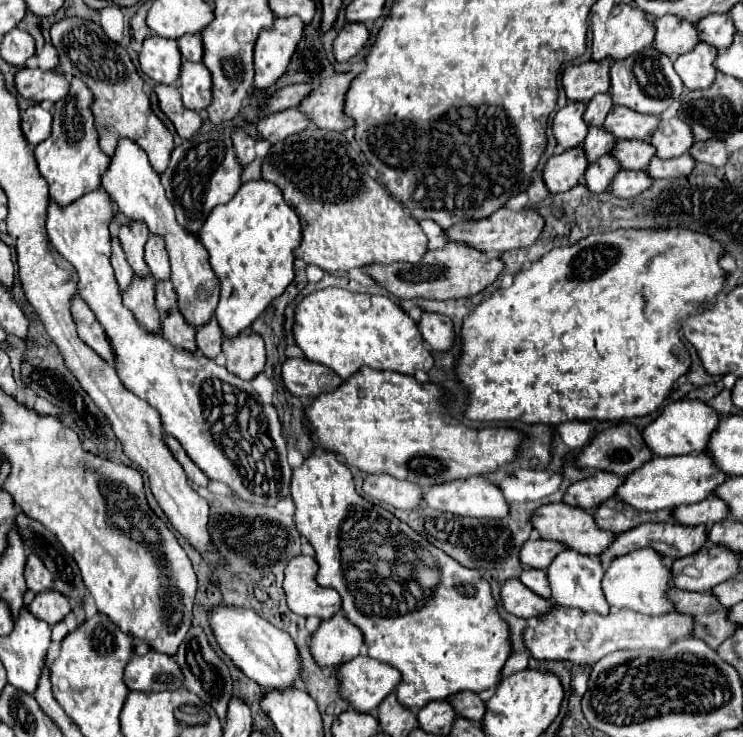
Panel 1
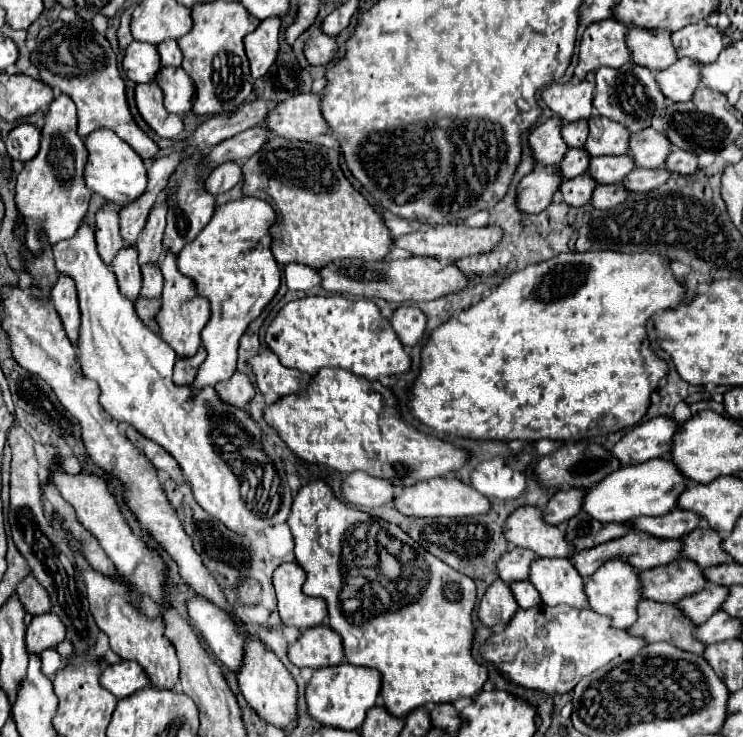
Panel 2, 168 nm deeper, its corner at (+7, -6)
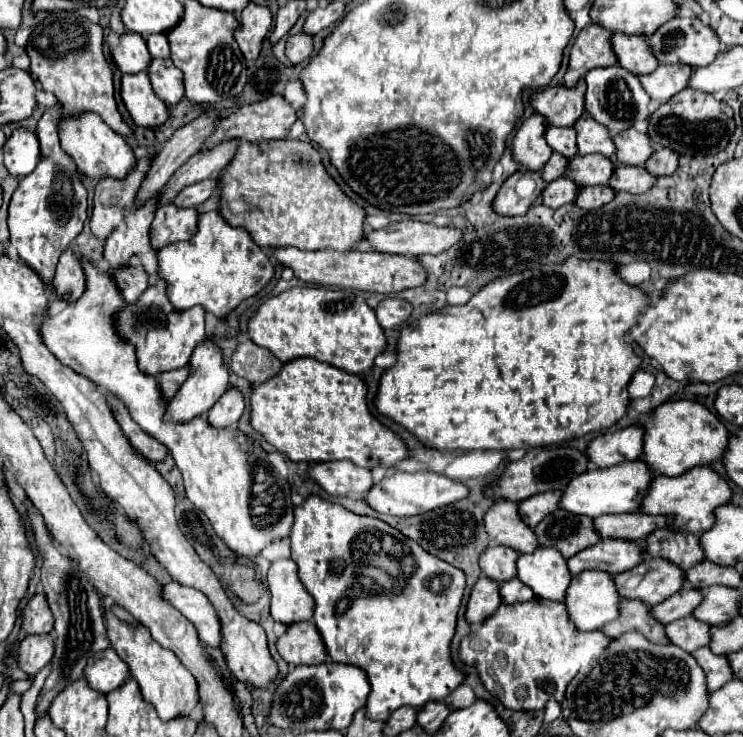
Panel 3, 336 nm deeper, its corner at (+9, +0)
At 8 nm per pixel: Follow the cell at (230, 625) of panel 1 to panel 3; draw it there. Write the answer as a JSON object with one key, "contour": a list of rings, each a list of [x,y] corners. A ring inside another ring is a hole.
{"contour":[[[177,581],[163,587],[163,597],[179,609],[199,631],[199,639],[209,647],[221,647],[221,623],[219,615],[215,613],[215,607],[209,603],[209,599],[191,587],[185,587]]]}

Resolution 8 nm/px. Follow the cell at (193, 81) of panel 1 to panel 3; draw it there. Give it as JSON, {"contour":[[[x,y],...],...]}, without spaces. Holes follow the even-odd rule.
{"contour":[[[153,59],[147,73],[155,95],[169,107],[175,107],[185,97],[183,73],[173,65],[171,59]]]}

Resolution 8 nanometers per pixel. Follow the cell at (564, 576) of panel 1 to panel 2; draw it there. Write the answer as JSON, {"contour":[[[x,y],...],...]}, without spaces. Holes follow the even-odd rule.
{"contour":[[[535,559],[529,571],[529,581],[539,591],[545,605],[569,605],[575,609],[589,607],[583,577],[573,569],[571,561],[561,559]]]}

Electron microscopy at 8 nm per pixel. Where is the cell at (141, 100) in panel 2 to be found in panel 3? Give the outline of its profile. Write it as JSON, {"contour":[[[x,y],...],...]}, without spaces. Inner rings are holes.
{"contour":[[[147,73],[123,75],[121,79],[121,97],[127,111],[131,113],[135,125],[141,127],[159,127],[169,119],[167,105],[151,91]]]}

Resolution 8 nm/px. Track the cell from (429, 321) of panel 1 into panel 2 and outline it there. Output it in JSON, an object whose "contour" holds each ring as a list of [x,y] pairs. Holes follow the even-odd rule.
{"contour":[[[401,305],[391,317],[391,327],[405,347],[411,347],[423,339],[427,317],[417,305]]]}

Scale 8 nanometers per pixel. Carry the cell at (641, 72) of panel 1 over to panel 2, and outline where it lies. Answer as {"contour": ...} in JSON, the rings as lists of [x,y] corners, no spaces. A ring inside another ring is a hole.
{"contour":[[[635,63],[621,65],[619,69],[601,67],[595,73],[595,99],[593,105],[599,111],[601,117],[609,117],[611,121],[617,121],[629,129],[629,133],[637,133],[651,125],[653,115],[663,111],[663,93],[657,87],[655,75]]]}

